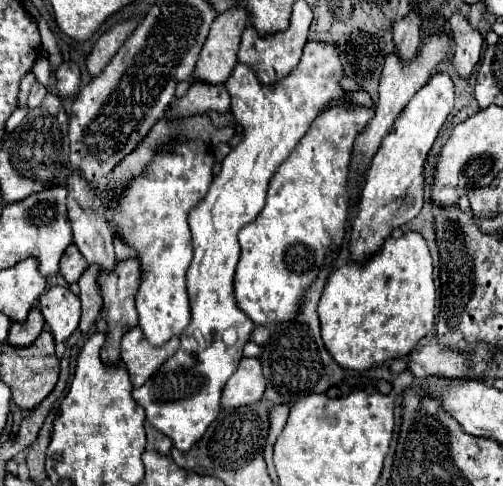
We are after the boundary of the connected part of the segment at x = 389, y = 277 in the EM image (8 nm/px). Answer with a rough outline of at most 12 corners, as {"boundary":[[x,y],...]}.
{"boundary":[[418,232],[344,264],[318,304],[344,370],[404,358],[436,320]]}

